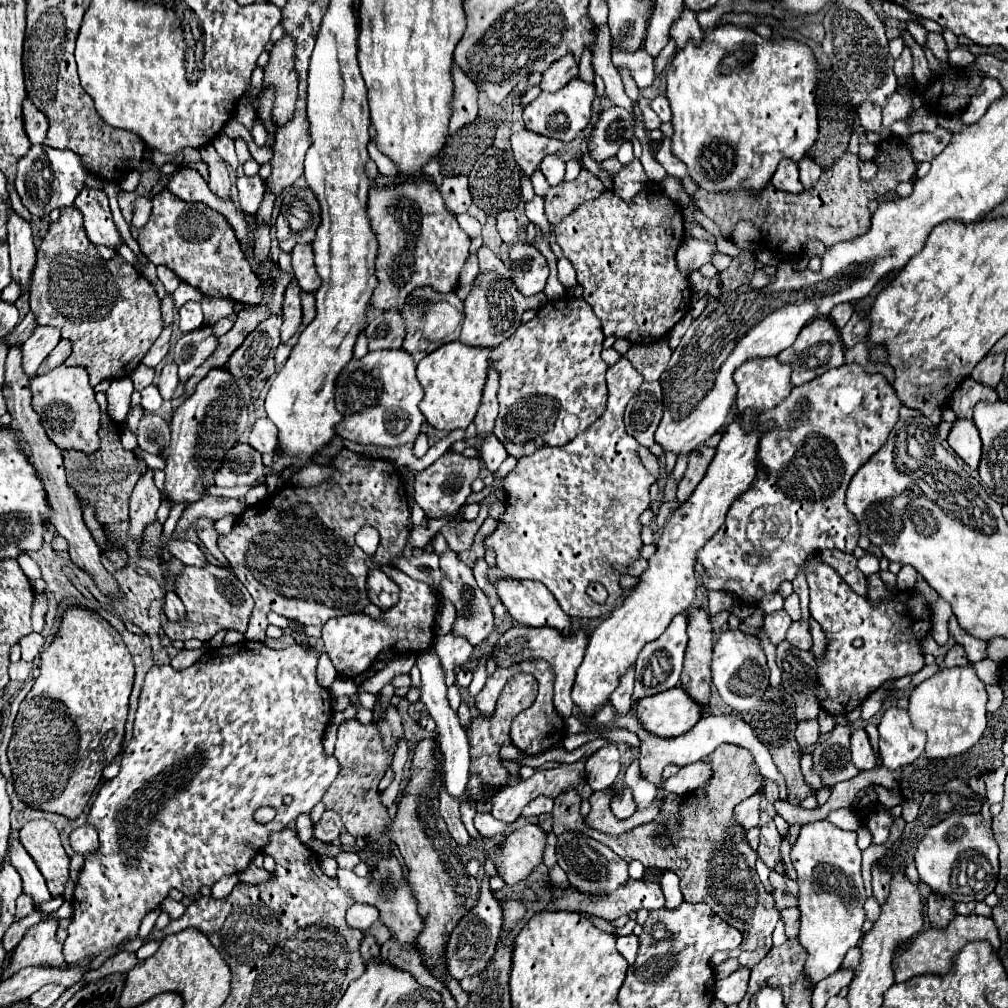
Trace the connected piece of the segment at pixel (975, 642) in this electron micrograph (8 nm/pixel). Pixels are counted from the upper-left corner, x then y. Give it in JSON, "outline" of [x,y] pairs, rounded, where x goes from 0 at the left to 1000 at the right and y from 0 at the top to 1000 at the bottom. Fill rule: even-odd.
{"outline":[[[947,611],[941,613],[941,629],[945,631],[947,637],[951,637],[957,643],[961,657],[971,657],[971,655],[975,655],[979,651],[979,647],[977,647],[979,637],[957,629],[957,625],[953,625],[953,621],[951,621],[951,617]]]}

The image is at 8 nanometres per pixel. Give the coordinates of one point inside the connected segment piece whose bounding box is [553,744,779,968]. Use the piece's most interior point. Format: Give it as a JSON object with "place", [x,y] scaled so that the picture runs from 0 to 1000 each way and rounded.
{"place":[704,848]}

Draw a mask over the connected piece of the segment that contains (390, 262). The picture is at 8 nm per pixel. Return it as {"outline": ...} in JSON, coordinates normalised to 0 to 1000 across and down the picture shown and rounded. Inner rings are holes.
{"outline":[[[424,179],[400,181],[390,187],[370,185],[366,192],[366,216],[376,236],[376,250],[374,250],[374,260],[372,260],[376,284],[368,296],[370,304],[380,306],[380,308],[398,308],[406,290],[410,290],[416,284],[430,284],[436,290],[447,290],[453,286],[457,264],[465,254],[467,236],[457,228],[451,212],[443,210],[441,200],[430,181],[424,181]]]}

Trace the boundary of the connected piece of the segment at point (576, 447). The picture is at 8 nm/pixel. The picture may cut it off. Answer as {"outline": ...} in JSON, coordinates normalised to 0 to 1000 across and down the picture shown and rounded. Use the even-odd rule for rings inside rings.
{"outline":[[[616,353],[602,367],[604,397],[598,413],[594,413],[580,431],[572,431],[564,440],[557,444],[539,442],[531,450],[513,456],[511,466],[507,466],[499,476],[501,510],[495,514],[493,526],[479,538],[481,546],[491,548],[493,563],[501,573],[539,577],[557,603],[568,613],[596,613],[606,609],[618,591],[618,583],[614,581],[616,571],[620,571],[624,562],[636,554],[638,520],[634,518],[634,512],[644,504],[644,484],[650,474],[636,460],[632,450],[634,438],[622,431],[618,409],[638,377],[640,375],[622,357],[622,353]],[[586,577],[596,577],[602,583],[604,593],[600,599],[592,599],[584,593],[582,581]]]}

